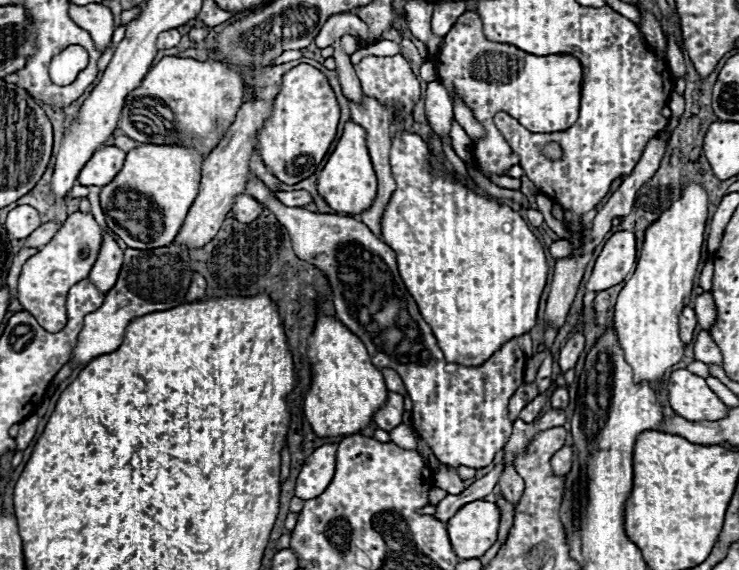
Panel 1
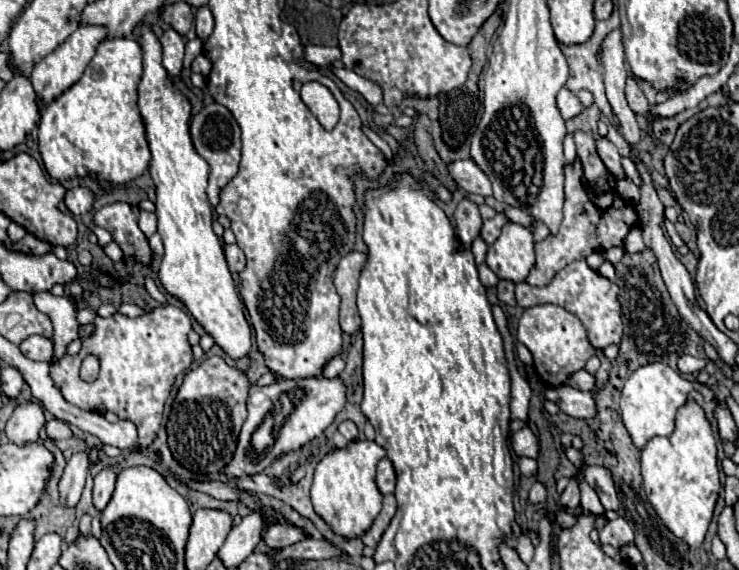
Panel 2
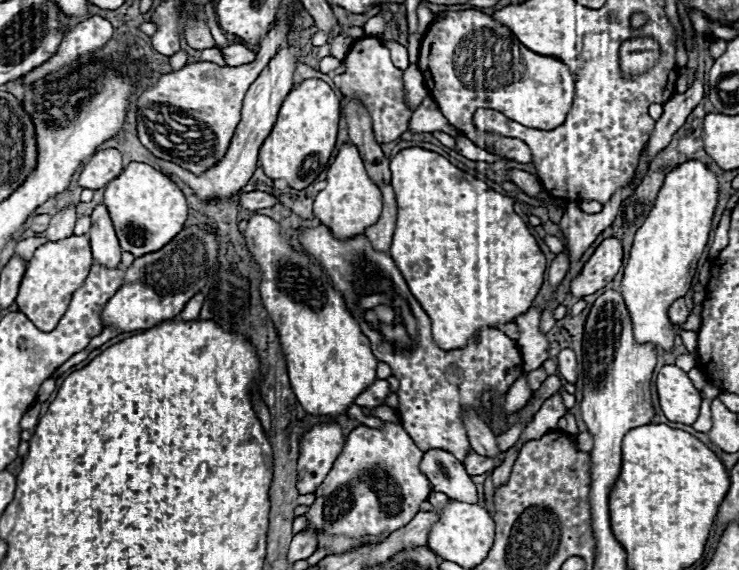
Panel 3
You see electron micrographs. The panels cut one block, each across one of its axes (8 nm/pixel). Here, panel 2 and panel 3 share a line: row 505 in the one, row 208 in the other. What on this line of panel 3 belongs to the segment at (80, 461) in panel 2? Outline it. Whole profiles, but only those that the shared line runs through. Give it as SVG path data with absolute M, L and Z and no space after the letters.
M68 206L68 208L64 208L64 210L60 210L58 214L52 216L50 226L46 230L46 238L50 242L64 240L64 238L72 236L74 224L76 224L76 206Z

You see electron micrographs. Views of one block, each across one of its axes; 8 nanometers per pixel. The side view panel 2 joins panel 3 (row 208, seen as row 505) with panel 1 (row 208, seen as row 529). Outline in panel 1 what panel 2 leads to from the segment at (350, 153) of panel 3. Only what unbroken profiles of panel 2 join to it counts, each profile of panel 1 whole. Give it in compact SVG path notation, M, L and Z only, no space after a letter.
M352 120L346 122L342 138L338 140L334 152L330 154L326 166L320 172L318 194L328 202L332 210L344 216L362 214L372 206L376 198L376 176L374 176L368 148L366 148L366 132L358 124L352 124Z

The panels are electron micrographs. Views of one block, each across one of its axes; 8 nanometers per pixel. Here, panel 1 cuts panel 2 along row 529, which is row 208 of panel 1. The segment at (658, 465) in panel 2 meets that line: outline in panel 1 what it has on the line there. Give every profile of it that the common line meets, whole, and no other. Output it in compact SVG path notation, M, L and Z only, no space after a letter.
M684 184L682 194L660 218L648 226L642 252L634 274L620 290L614 314L614 328L620 338L624 358L634 370L636 382L650 382L654 388L664 372L680 362L684 344L678 336L678 314L690 302L704 244L704 228L708 218L708 194L696 184Z

